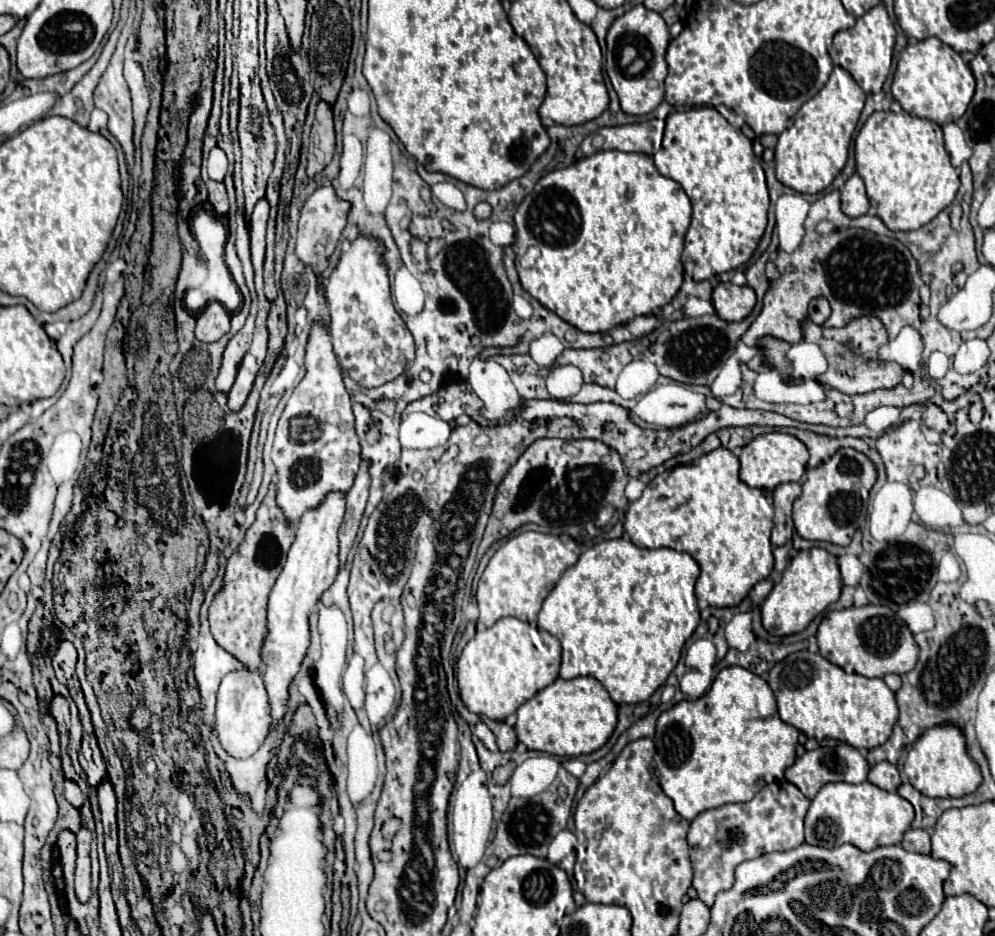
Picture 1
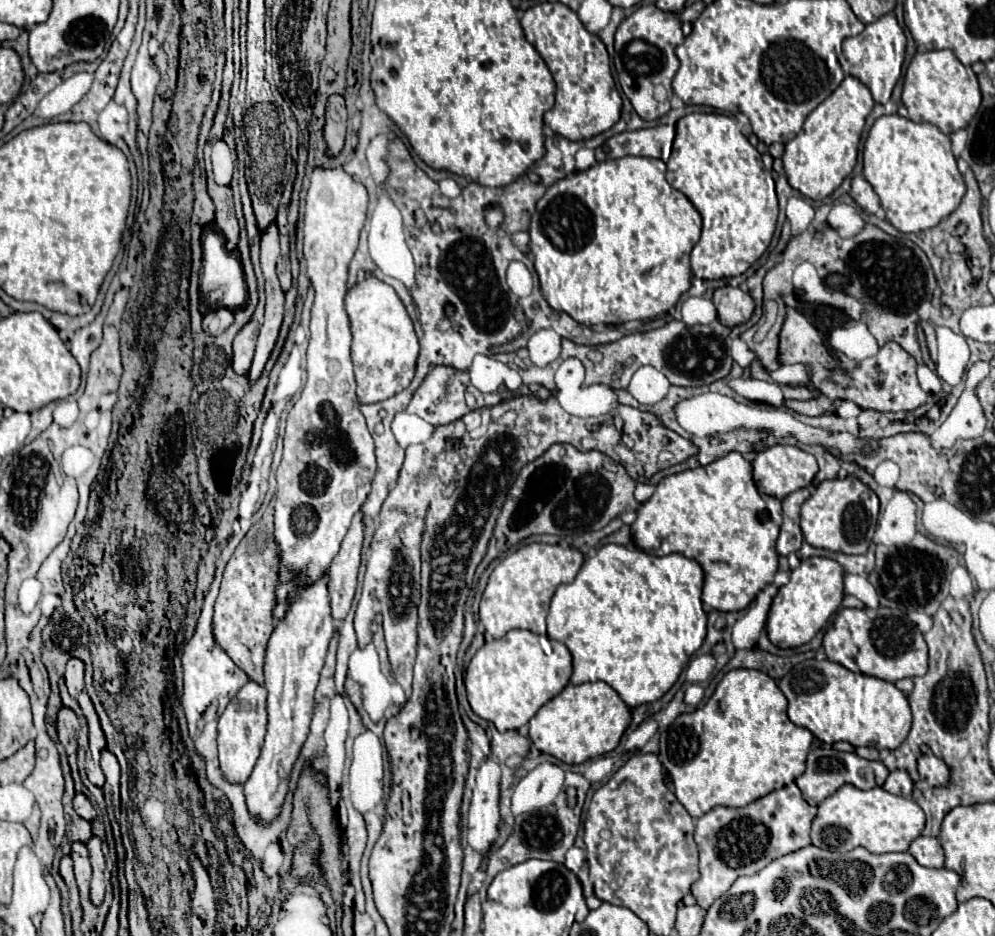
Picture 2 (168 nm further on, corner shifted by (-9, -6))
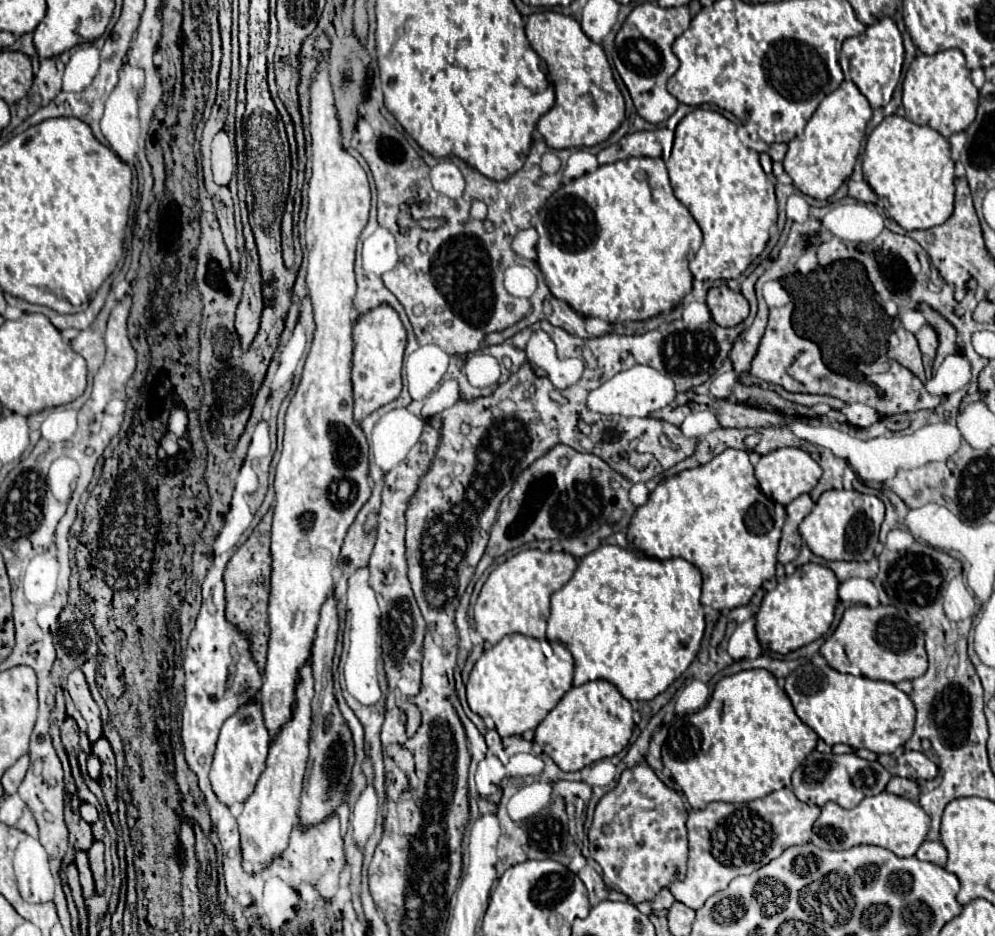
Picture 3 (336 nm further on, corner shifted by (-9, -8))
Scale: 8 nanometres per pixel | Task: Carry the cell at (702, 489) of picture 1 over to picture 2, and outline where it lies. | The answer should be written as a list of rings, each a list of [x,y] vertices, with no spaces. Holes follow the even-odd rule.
[[[729,452],[727,456],[707,464],[707,466],[701,466],[701,468],[695,468],[695,470],[683,470],[679,474],[673,474],[673,476],[667,476],[663,478],[653,496],[643,502],[639,508],[637,508],[637,520],[631,524],[631,534],[633,534],[633,540],[635,544],[649,552],[649,554],[655,554],[655,556],[667,556],[667,554],[683,554],[691,560],[697,560],[701,564],[704,572],[704,583],[702,588],[702,601],[707,606],[715,608],[715,610],[721,610],[721,612],[733,612],[733,610],[745,610],[749,606],[749,602],[755,598],[755,594],[759,590],[763,590],[763,586],[771,584],[773,578],[775,578],[775,572],[777,572],[777,550],[775,550],[775,542],[777,542],[777,536],[779,536],[779,528],[781,528],[781,502],[777,498],[771,498],[771,496],[763,496],[757,492],[757,486],[753,482],[753,474],[751,474],[751,462],[747,462],[739,452]]]

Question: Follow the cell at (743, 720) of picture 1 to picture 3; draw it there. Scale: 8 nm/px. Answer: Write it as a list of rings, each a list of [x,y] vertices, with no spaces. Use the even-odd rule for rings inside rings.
[[[743,670],[743,672],[731,674],[731,676],[725,676],[723,680],[719,680],[717,686],[715,686],[715,694],[711,696],[711,702],[705,708],[701,708],[701,710],[697,710],[693,714],[687,714],[683,718],[677,718],[675,722],[669,724],[669,736],[667,736],[665,744],[663,744],[661,758],[663,758],[665,768],[671,770],[673,780],[681,786],[689,806],[699,810],[699,808],[705,808],[709,802],[747,802],[747,800],[757,800],[757,798],[767,796],[769,792],[775,792],[775,790],[781,790],[785,786],[789,786],[793,770],[805,760],[805,756],[809,756],[815,750],[815,744],[817,744],[817,734],[797,718],[797,714],[795,714],[795,710],[791,706],[791,700],[787,698],[785,690],[777,686],[775,676],[771,672],[767,672],[767,670]]]

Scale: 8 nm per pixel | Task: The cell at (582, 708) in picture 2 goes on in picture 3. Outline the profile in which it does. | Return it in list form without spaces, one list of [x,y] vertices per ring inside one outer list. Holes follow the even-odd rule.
[[[595,680],[571,688],[559,700],[559,704],[535,728],[535,742],[561,770],[575,772],[595,760],[619,754],[627,746],[631,734],[633,708],[629,700],[625,700],[611,682]]]

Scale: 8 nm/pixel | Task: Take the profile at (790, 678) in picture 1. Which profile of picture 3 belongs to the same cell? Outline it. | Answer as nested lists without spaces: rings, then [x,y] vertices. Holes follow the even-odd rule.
[[[807,662],[797,666],[785,678],[785,692],[801,722],[829,746],[841,742],[853,748],[867,748],[875,754],[893,754],[913,734],[913,702],[891,682],[851,676],[829,666],[815,666],[813,662]]]

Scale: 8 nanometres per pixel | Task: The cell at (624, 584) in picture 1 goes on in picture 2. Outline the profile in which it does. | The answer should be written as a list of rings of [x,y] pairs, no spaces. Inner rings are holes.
[[[605,544],[589,558],[573,582],[561,584],[551,600],[547,634],[563,642],[573,654],[573,684],[603,680],[623,698],[629,708],[659,700],[679,678],[689,658],[705,640],[707,614],[701,602],[703,570],[695,560],[681,554],[651,556],[639,548]]]

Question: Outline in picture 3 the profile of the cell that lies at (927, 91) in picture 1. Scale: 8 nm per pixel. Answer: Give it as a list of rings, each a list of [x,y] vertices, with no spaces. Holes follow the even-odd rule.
[[[943,50],[933,56],[919,54],[913,64],[907,70],[907,76],[903,80],[903,108],[905,108],[905,118],[915,122],[915,124],[927,124],[933,130],[941,132],[945,138],[951,134],[957,134],[965,130],[973,120],[975,120],[975,110],[979,102],[979,90],[971,82],[971,70],[965,66],[965,58],[959,50]]]

